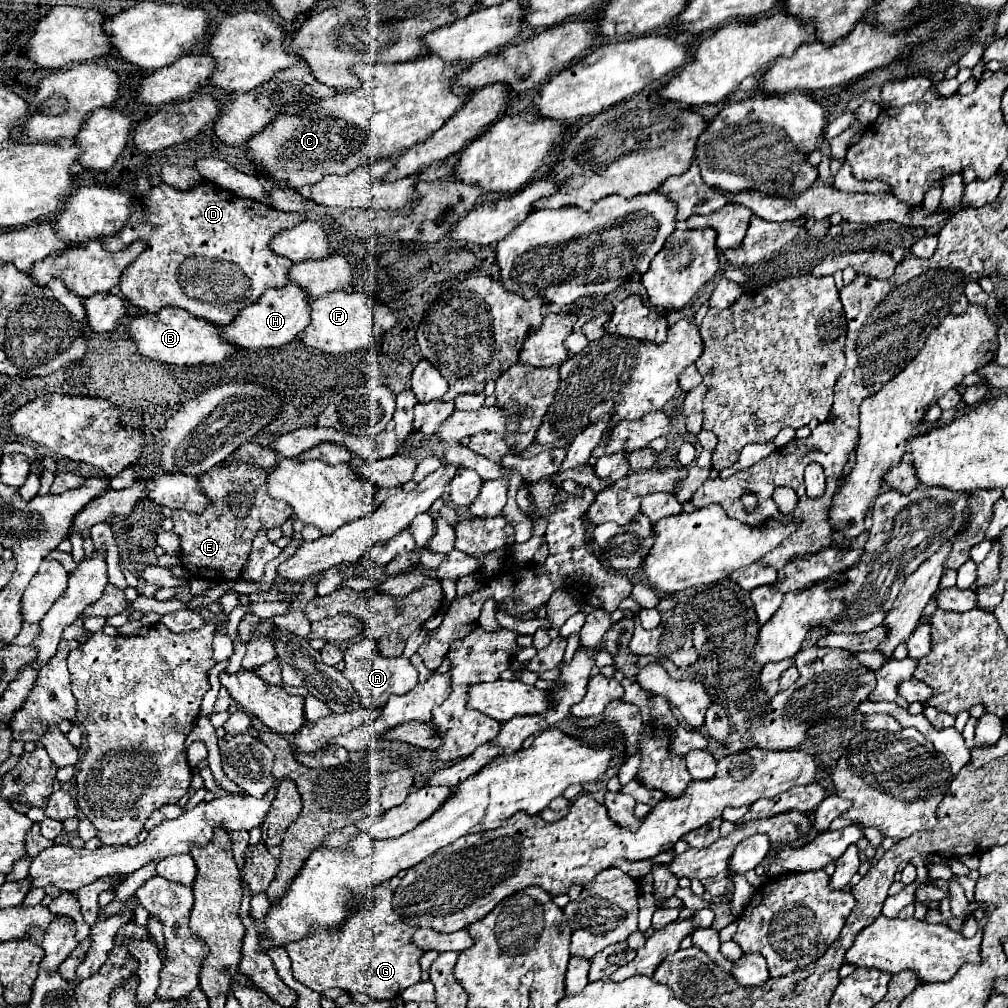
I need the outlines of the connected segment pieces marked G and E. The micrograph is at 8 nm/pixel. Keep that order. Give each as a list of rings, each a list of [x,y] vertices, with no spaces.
[[[378,886],[372,892],[372,904],[356,910],[338,930],[332,934],[312,934],[300,942],[286,946],[292,960],[294,978],[306,988],[322,994],[328,988],[342,988],[346,992],[364,992],[376,1000],[394,1000],[408,986],[420,982],[420,948],[410,938],[416,928],[406,926],[392,912],[392,892],[386,886]]]
[[[252,462],[216,464],[212,470],[198,476],[200,490],[210,500],[206,510],[200,514],[172,510],[174,534],[180,536],[180,562],[192,578],[208,582],[238,580],[256,532],[264,526],[280,526],[292,516],[288,502],[268,498],[268,490],[264,486],[266,478],[268,472],[260,470],[260,466],[252,466]]]

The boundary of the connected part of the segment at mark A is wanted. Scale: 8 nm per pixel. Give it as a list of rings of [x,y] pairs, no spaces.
[[[364,638],[360,642],[350,644],[344,650],[344,662],[346,662],[344,676],[352,682],[356,692],[362,696],[362,706],[368,706],[368,708],[382,708],[392,694],[398,694],[398,696],[406,694],[418,684],[418,672],[410,664],[410,660],[404,656],[384,658],[378,652],[372,638]]]

